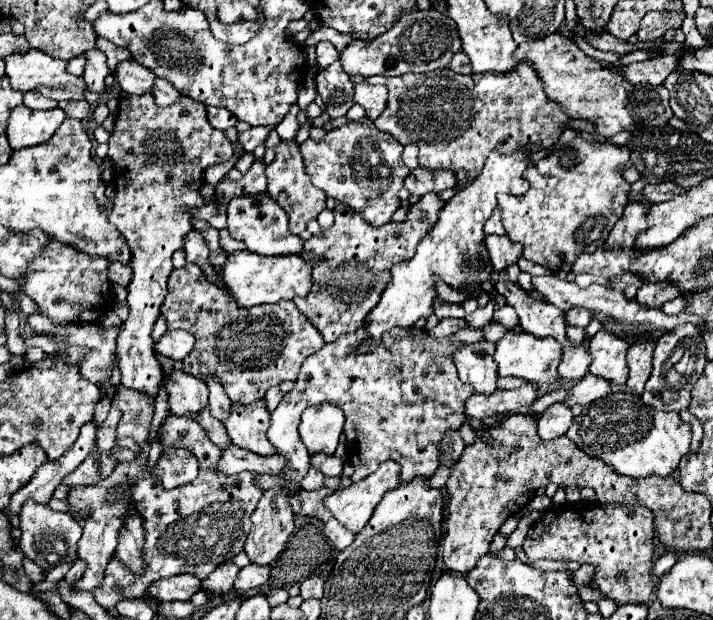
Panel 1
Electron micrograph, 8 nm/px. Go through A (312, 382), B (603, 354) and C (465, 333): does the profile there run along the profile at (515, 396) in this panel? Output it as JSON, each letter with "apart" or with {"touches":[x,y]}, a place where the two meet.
{"A":{"touches":[465,405]},"B":"apart","C":"apart"}

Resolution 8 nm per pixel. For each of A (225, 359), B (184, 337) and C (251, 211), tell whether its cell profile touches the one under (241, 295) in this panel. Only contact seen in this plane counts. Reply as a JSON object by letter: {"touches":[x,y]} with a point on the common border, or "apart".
{"A":{"touches":[253,305]},"B":"apart","C":{"touches":[273,255]}}

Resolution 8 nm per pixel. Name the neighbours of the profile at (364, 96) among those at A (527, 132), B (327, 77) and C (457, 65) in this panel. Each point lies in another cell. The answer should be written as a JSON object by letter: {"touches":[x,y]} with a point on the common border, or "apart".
{"A":{"touches":[385,102]},"B":{"touches":[352,94]},"C":"apart"}

